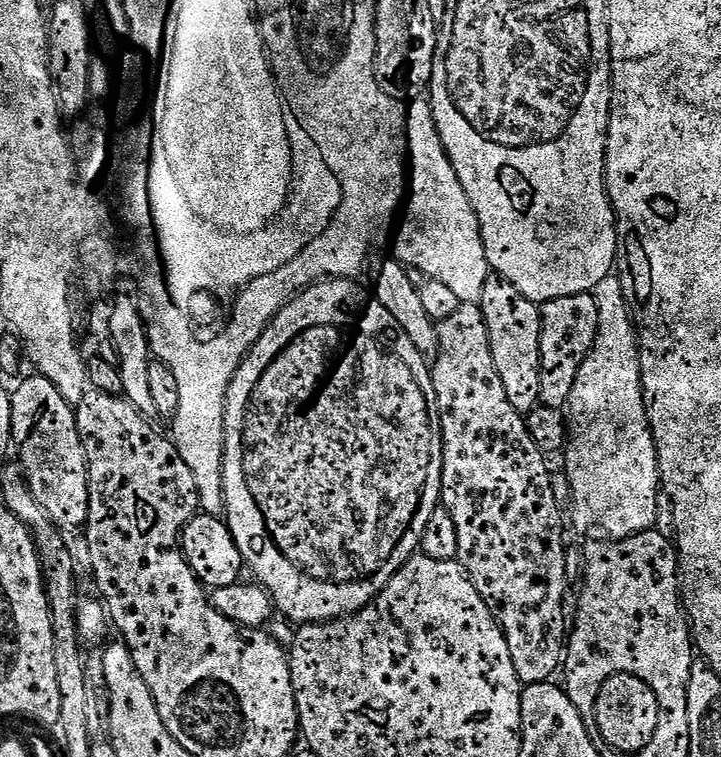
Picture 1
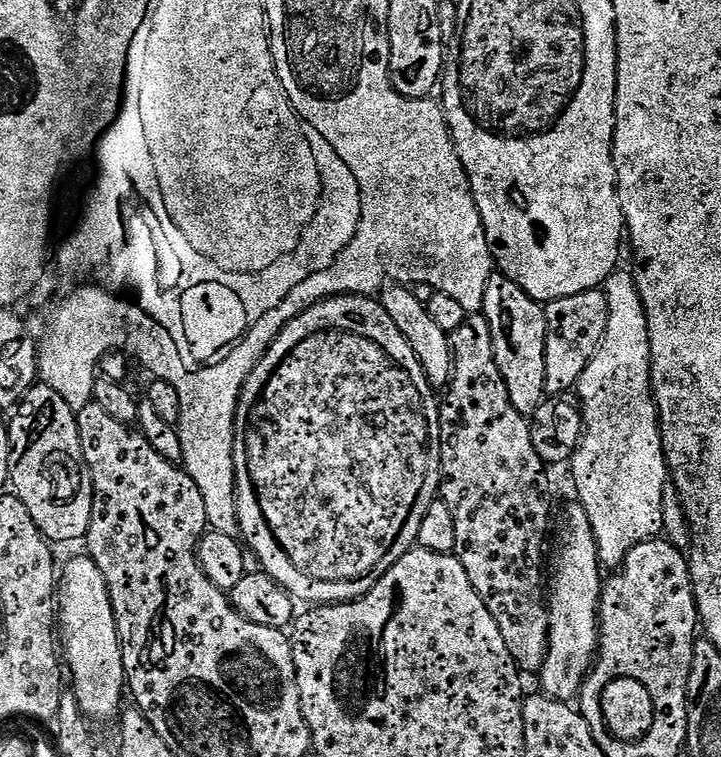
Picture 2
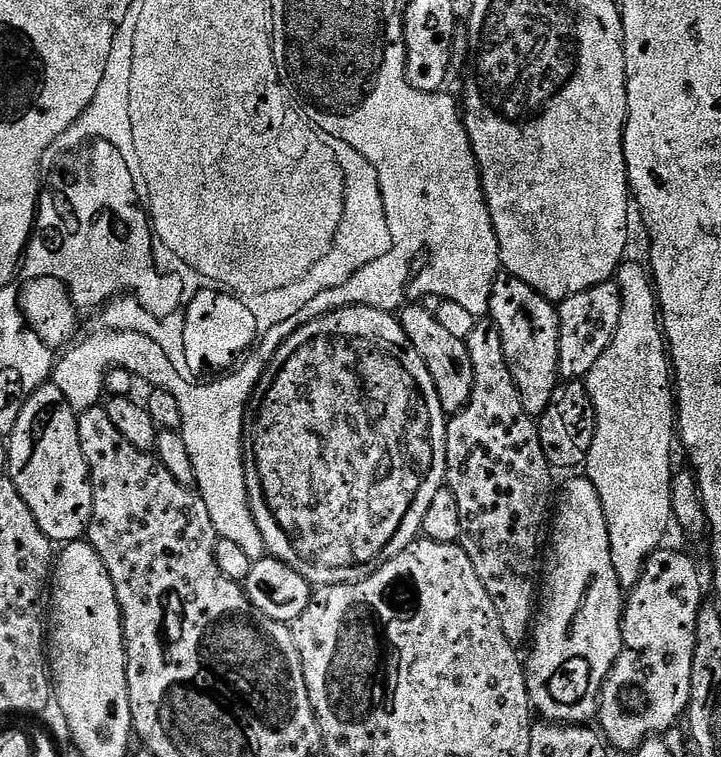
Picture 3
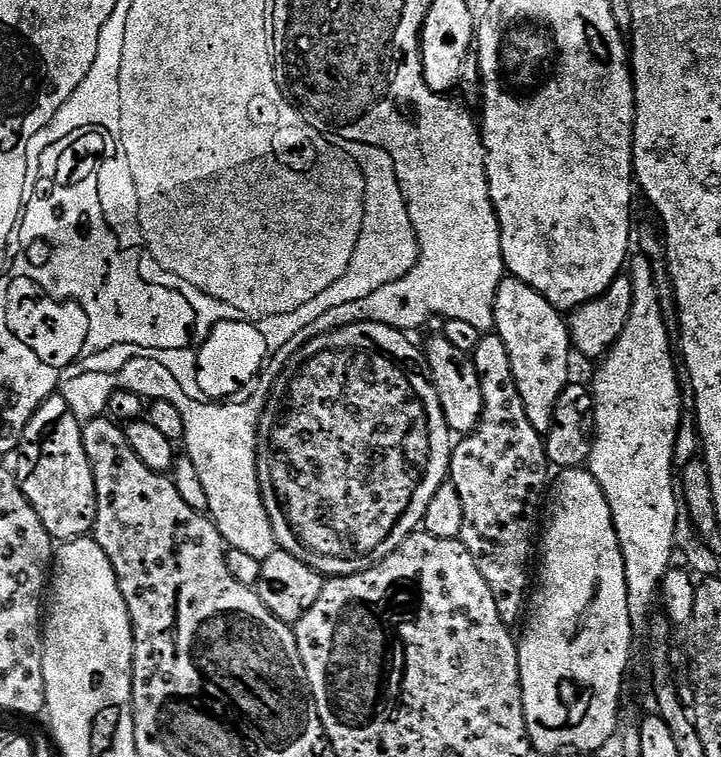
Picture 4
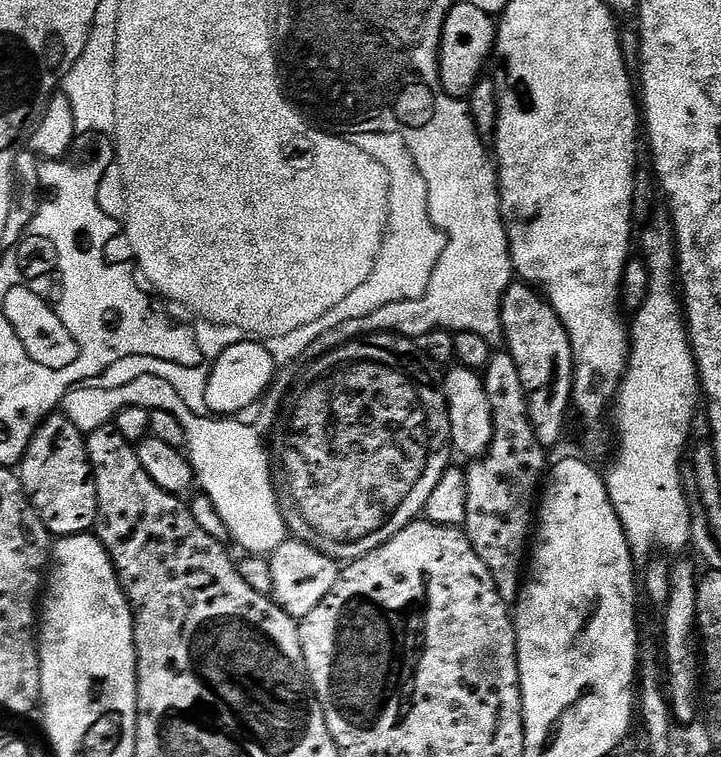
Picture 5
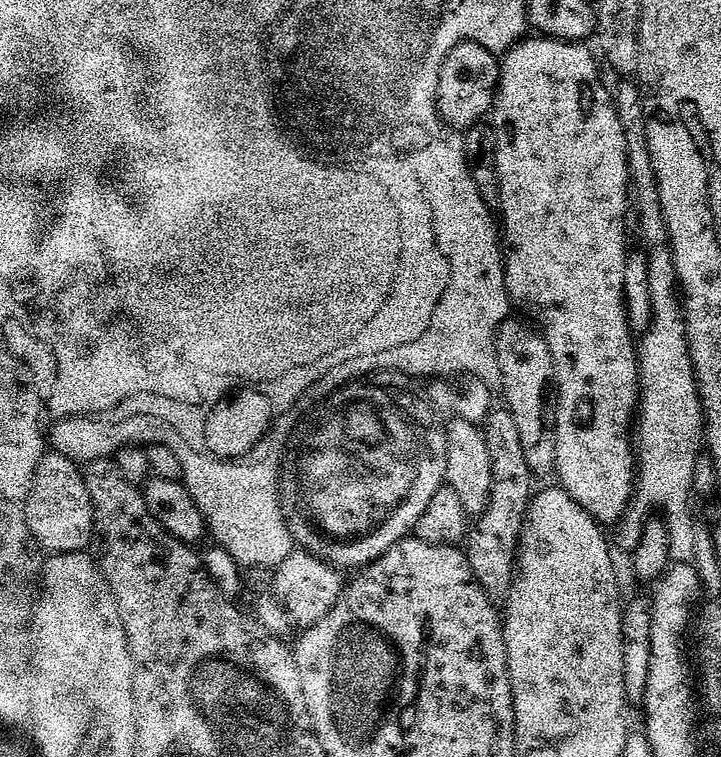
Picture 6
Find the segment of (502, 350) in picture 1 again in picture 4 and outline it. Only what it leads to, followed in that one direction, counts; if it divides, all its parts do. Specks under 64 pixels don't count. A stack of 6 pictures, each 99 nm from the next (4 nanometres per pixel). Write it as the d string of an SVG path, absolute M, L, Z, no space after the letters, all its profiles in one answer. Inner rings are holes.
M511 274L505 275L496 291L494 318L494 332L506 342L506 354L510 354L510 366L514 370L518 394L522 394L522 406L526 406L526 418L530 418L534 430L547 434L555 422L559 396L570 383L568 375L572 372L574 349L568 334L568 321L559 308L538 294L538 290Z

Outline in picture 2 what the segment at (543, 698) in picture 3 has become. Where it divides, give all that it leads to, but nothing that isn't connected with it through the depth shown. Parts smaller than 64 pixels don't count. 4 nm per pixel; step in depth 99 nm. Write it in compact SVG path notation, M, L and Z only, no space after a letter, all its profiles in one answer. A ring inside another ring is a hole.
M575 506L568 512L568 533L564 536L564 541L560 544L560 561L556 564L556 581L553 582L552 588L556 593L552 596L552 608L550 604L551 612L551 628L549 630L549 642L548 642L548 652L545 654L544 664L541 665L538 671L538 678L540 678L540 684L545 693L549 696L556 697L557 700L562 700L565 702L571 701L573 698L579 697L580 688L584 684L584 680L587 678L588 673L591 672L593 664L596 662L598 657L598 649L601 647L601 635L600 635L600 599L602 597L602 579L600 580L600 572L602 573L602 565L600 563L600 550L596 545L596 535L592 529L592 523L587 513L584 512L583 507Z

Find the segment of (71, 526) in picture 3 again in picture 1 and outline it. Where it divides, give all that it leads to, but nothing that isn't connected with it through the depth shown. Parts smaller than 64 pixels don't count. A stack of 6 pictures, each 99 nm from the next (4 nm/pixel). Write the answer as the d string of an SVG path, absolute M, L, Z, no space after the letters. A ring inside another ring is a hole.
M39 374L20 383L11 397L12 444L18 450L18 464L31 493L57 529L65 534L81 531L89 514L88 468L73 405L62 398L49 379Z

